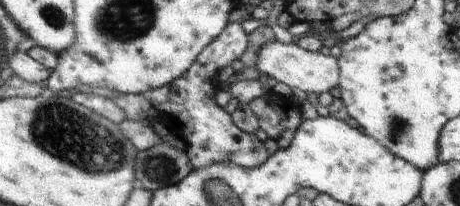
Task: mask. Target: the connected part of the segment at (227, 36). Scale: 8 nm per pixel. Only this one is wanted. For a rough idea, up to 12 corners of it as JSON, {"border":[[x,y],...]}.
{"border":[[241,23],[166,86],[109,99],[125,119],[164,120],[194,169],[270,156],[215,102],[218,72],[248,44]]}

